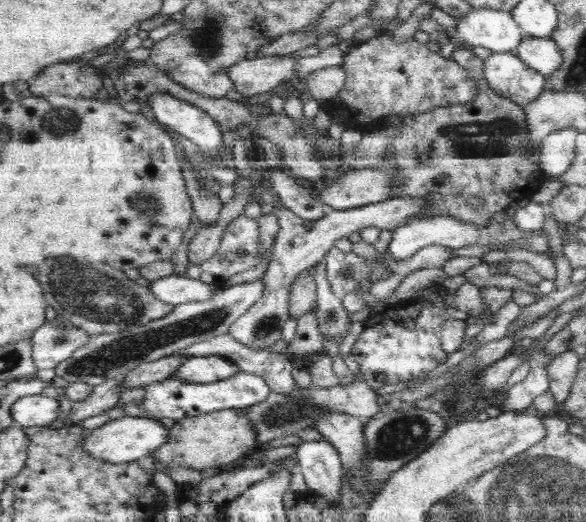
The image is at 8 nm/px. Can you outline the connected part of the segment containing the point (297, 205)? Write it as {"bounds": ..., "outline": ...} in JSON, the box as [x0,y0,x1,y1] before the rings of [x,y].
{"bounds":[267,168,329,222],"outline":[[[267,168],[267,172],[277,196],[293,214],[310,222],[326,216],[329,209],[310,195],[308,185],[295,180],[282,168]]]}

